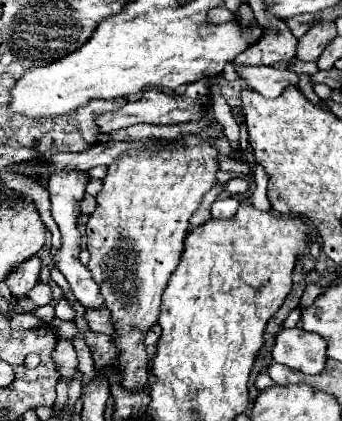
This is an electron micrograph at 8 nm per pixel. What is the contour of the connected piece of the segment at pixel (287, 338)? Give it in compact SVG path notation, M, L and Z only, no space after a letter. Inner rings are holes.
M301 327L283 329L271 351L275 363L287 365L307 375L319 375L325 369L325 339L317 337L315 333L307 333Z

